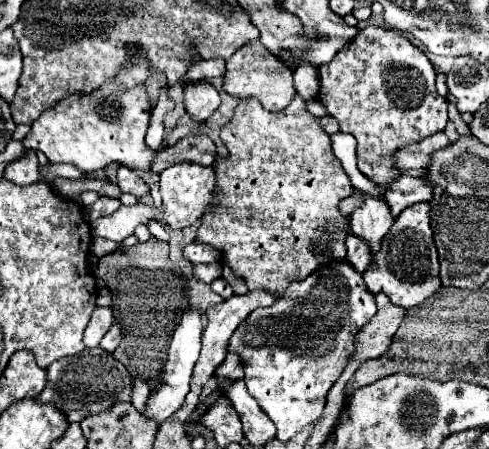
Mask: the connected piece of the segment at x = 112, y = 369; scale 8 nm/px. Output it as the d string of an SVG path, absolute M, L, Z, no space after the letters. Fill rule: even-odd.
M102 347L86 349L80 355L62 357L54 361L46 369L46 387L42 395L38 395L38 403L50 403L58 407L66 415L68 423L76 423L86 419L88 415L96 415L100 411L110 409L116 401L130 401L132 375L126 367L114 359L112 353L102 351Z

